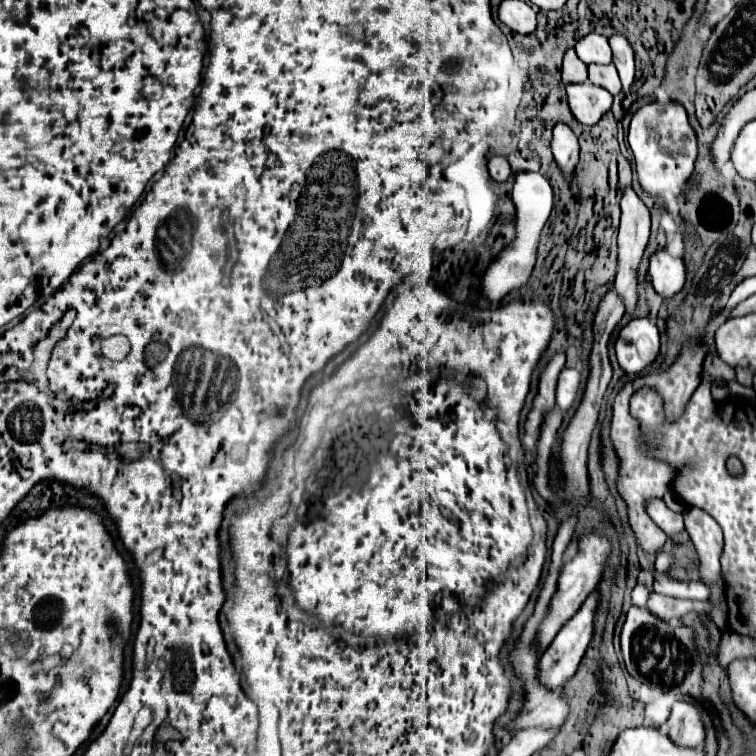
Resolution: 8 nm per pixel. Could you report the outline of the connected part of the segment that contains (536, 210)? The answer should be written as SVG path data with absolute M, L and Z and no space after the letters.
M523 171L523 173L515 175L513 205L515 205L515 211L517 211L515 213L516 237L497 255L497 259L487 267L485 275L481 277L481 293L487 301L499 303L503 297L521 289L529 281L531 271L533 271L535 261L537 261L540 233L553 209L553 200L554 193L551 185L541 173Z

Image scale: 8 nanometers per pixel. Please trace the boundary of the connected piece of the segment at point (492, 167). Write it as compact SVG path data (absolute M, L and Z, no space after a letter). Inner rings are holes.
M491 157L489 159L489 175L495 179L495 181L507 181L511 177L511 165L505 157Z

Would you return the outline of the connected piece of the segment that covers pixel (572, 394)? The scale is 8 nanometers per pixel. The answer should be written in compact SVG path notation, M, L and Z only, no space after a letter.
M563 369L559 373L559 379L557 379L557 389L555 389L555 401L557 405L567 411L573 403L575 403L575 397L577 397L577 389L579 389L579 383L581 383L581 375L577 369Z

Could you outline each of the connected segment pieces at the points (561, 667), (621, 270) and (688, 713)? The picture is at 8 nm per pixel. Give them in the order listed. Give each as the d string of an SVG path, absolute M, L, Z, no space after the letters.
M593 591L591 597L587 597L585 605L577 611L577 615L561 629L561 633L555 637L555 641L551 643L551 647L541 655L537 671L539 671L539 683L551 687L563 687L577 671L579 661L591 641L593 635L593 617L595 617L595 607L597 607L597 593Z
M627 187L621 199L621 227L619 227L619 267L617 267L617 275L615 275L615 289L621 293L623 301L625 301L625 309L627 313L633 313L635 303L637 303L637 265L643 257L643 249L647 245L649 239L649 229L651 229L651 215L649 209L645 207L645 203L637 197L637 193Z
M679 701L673 705L667 719L667 735L679 747L699 747L705 739L705 729L701 723L701 709L693 701Z

